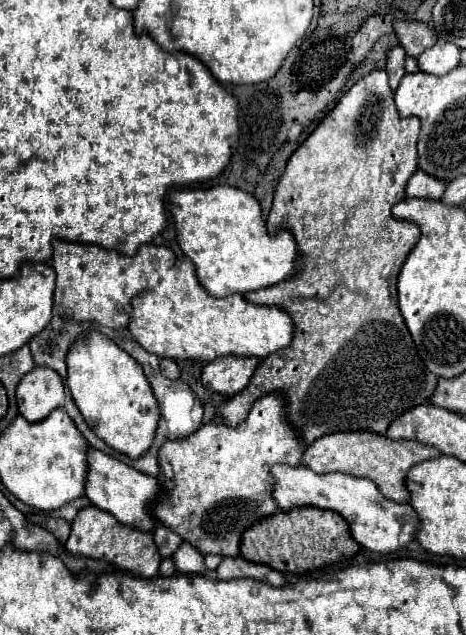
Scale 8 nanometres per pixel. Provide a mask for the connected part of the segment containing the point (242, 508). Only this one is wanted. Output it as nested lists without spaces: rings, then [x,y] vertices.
[[[268,393],[264,397],[260,397],[252,409],[250,409],[250,415],[246,417],[244,423],[236,425],[236,427],[230,427],[222,421],[216,421],[216,423],[204,423],[200,425],[200,429],[196,433],[192,433],[188,439],[180,439],[180,441],[168,441],[162,445],[162,449],[158,451],[158,457],[160,457],[160,469],[162,469],[162,485],[166,489],[166,499],[156,505],[154,509],[154,515],[158,521],[162,521],[166,527],[170,527],[172,531],[176,531],[186,543],[190,543],[192,547],[196,547],[196,551],[200,551],[202,555],[222,555],[222,557],[238,557],[240,555],[240,539],[244,535],[244,531],[248,527],[252,527],[252,523],[258,523],[260,519],[268,519],[268,515],[274,515],[276,511],[280,511],[280,507],[276,507],[276,499],[272,499],[272,473],[270,469],[274,465],[296,465],[300,467],[302,465],[302,455],[306,451],[306,443],[304,443],[304,437],[292,427],[292,423],[288,423],[288,409],[286,409],[286,401],[284,401],[284,395],[282,393]]]

